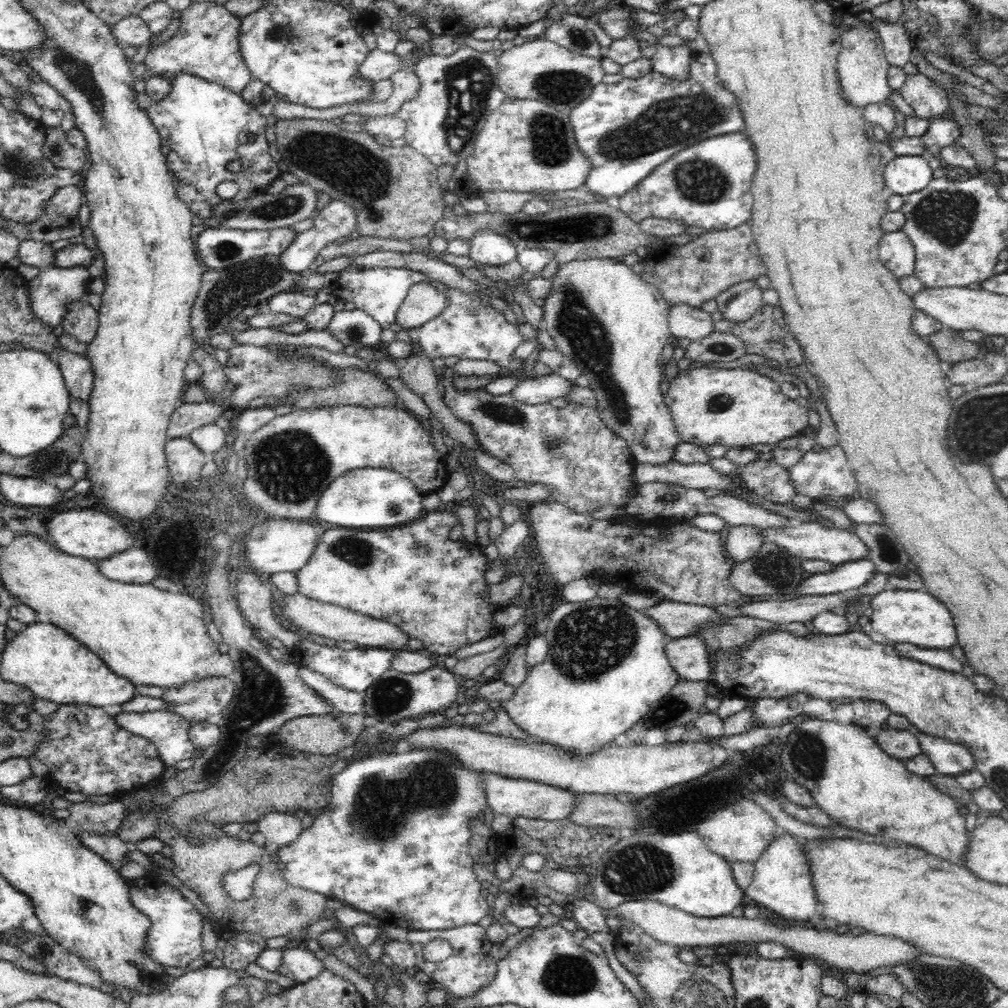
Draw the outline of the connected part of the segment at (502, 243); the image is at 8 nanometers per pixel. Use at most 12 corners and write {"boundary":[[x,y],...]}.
{"boundary":[[492,229],[469,241],[469,256],[483,266],[517,261],[516,245]]}

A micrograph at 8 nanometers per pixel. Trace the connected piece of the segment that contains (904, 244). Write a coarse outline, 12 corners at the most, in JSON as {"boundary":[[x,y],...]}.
{"boundary":[[904,231],[885,233],[881,262],[902,278],[913,274],[914,243]]}

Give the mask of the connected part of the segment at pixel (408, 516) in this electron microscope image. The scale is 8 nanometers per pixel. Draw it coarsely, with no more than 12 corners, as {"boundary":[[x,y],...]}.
{"boundary":[[360,469],[319,499],[324,522],[362,531],[407,525],[424,494],[402,474]]}

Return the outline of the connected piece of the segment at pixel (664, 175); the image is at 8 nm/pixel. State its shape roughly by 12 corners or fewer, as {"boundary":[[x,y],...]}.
{"boundary":[[746,134],[673,154],[616,199],[634,222],[749,222]]}

